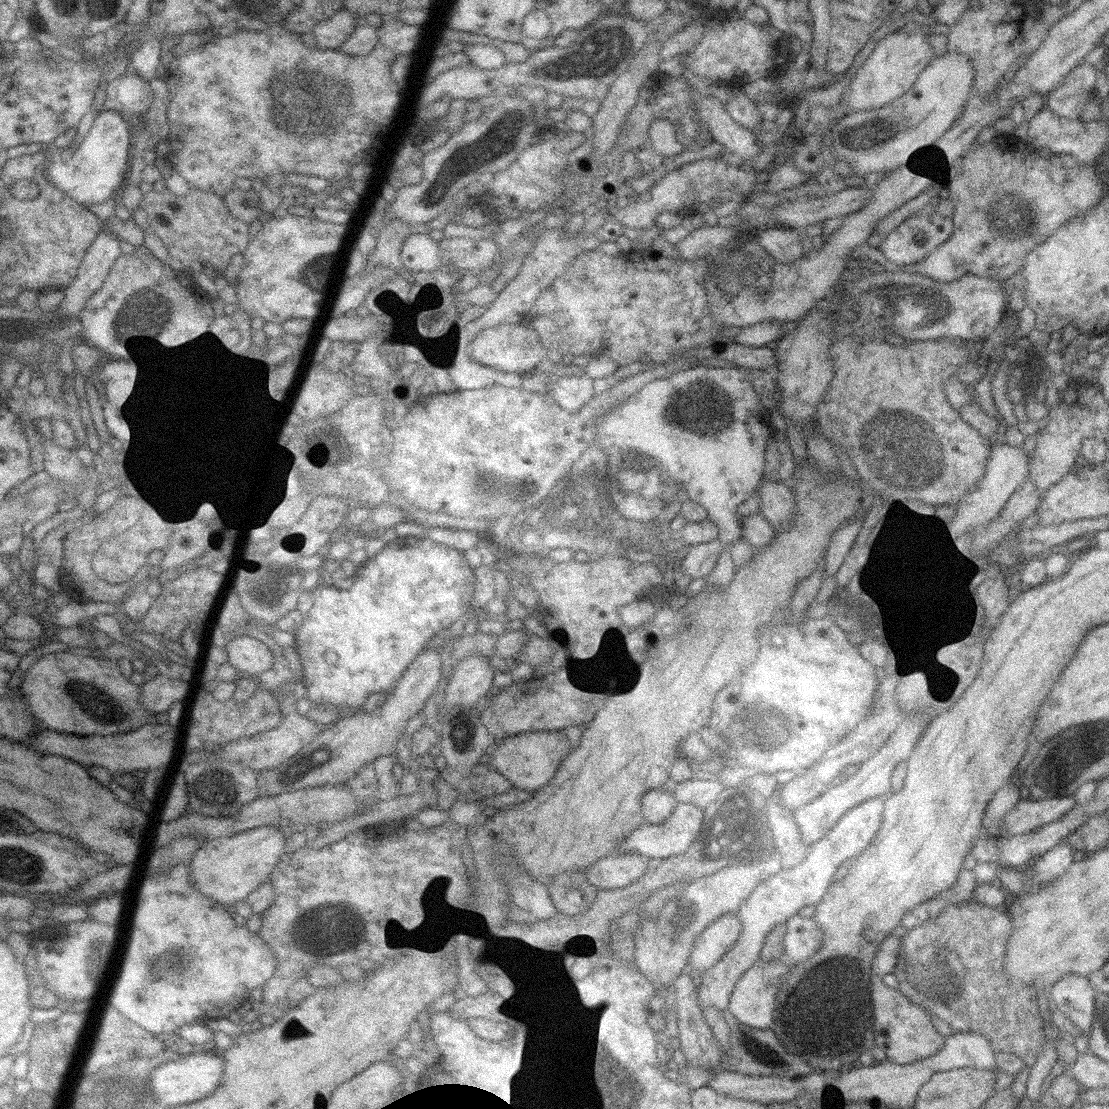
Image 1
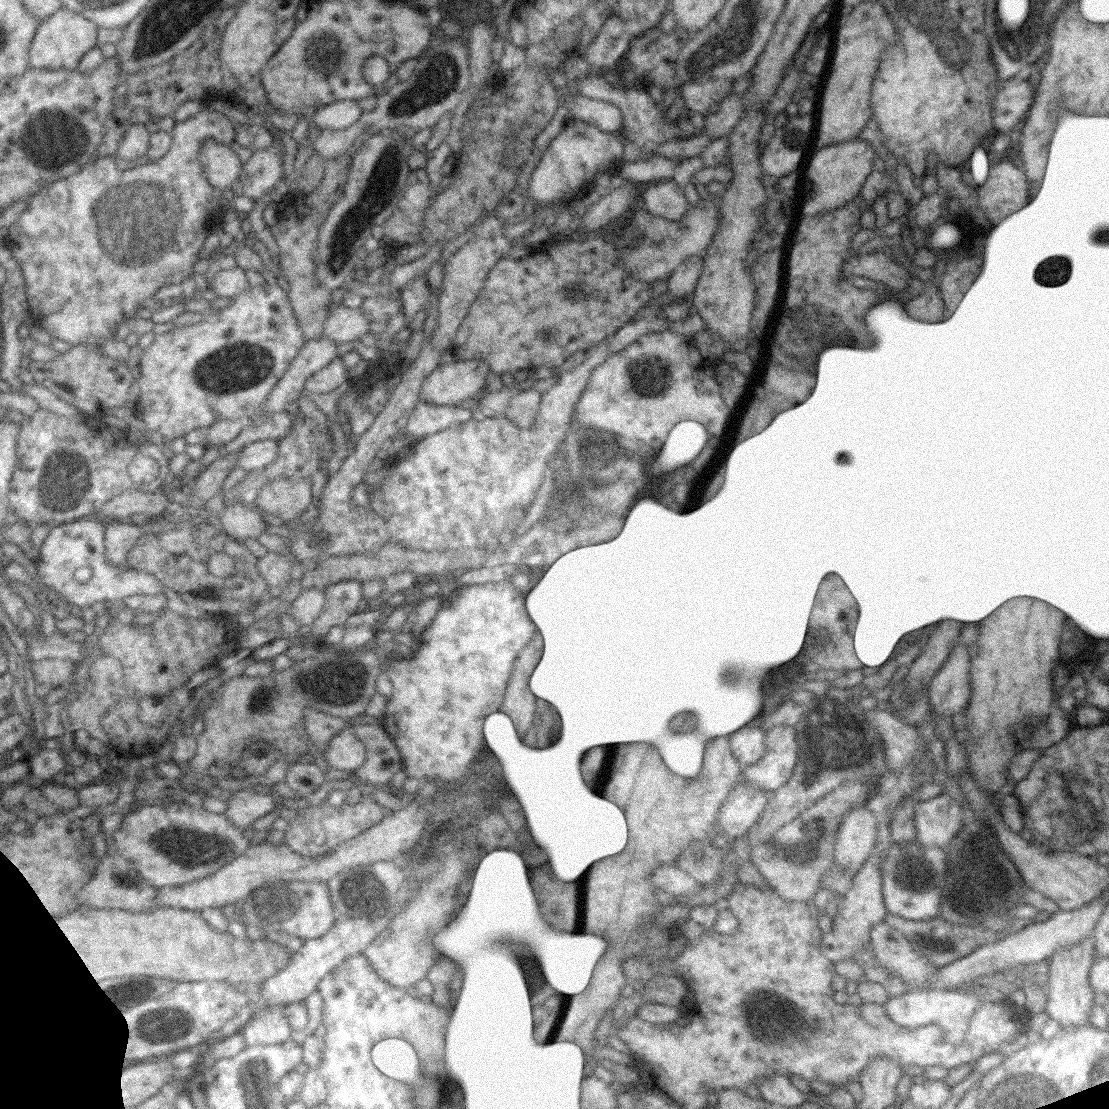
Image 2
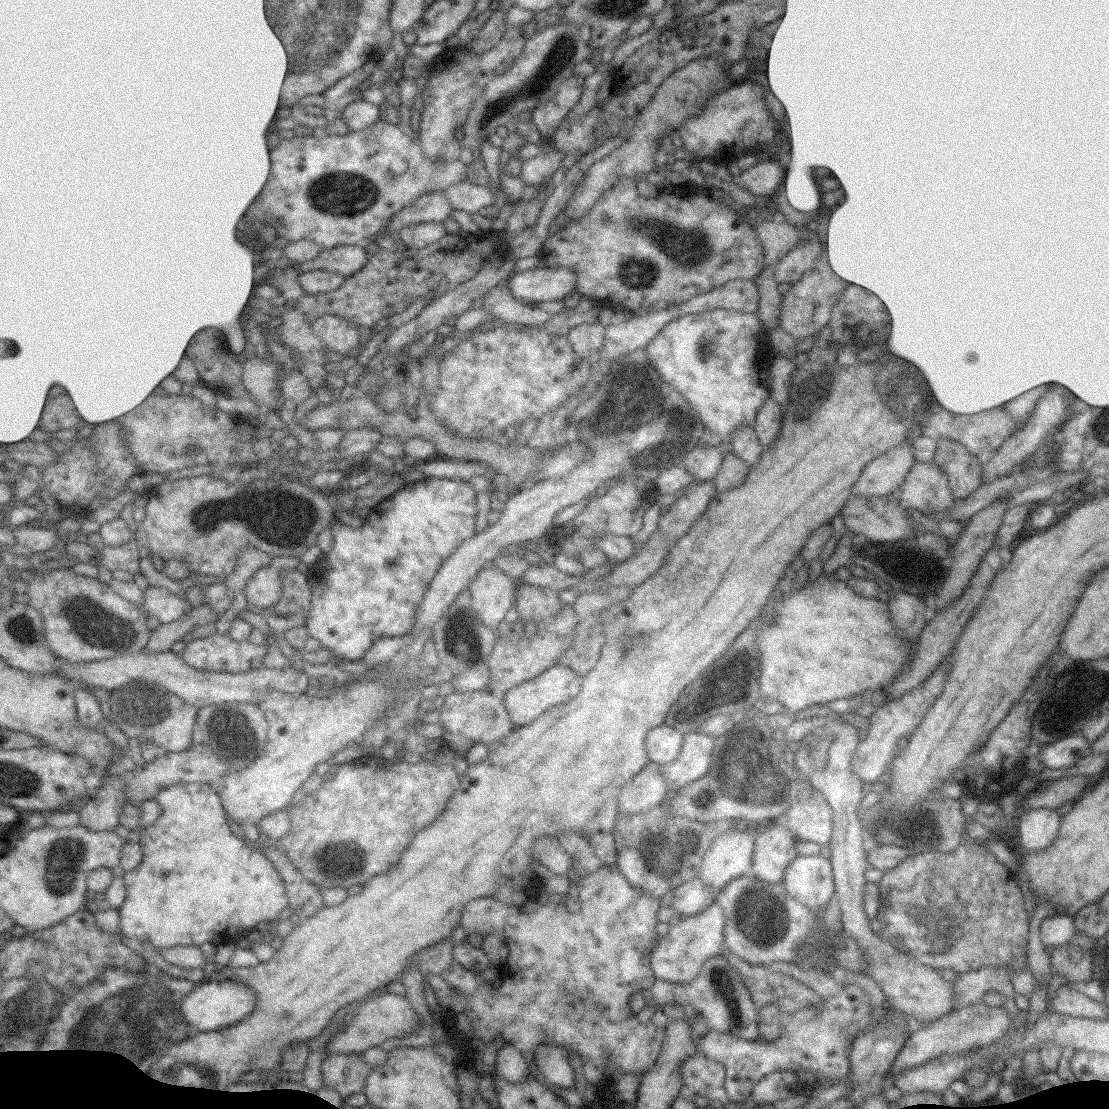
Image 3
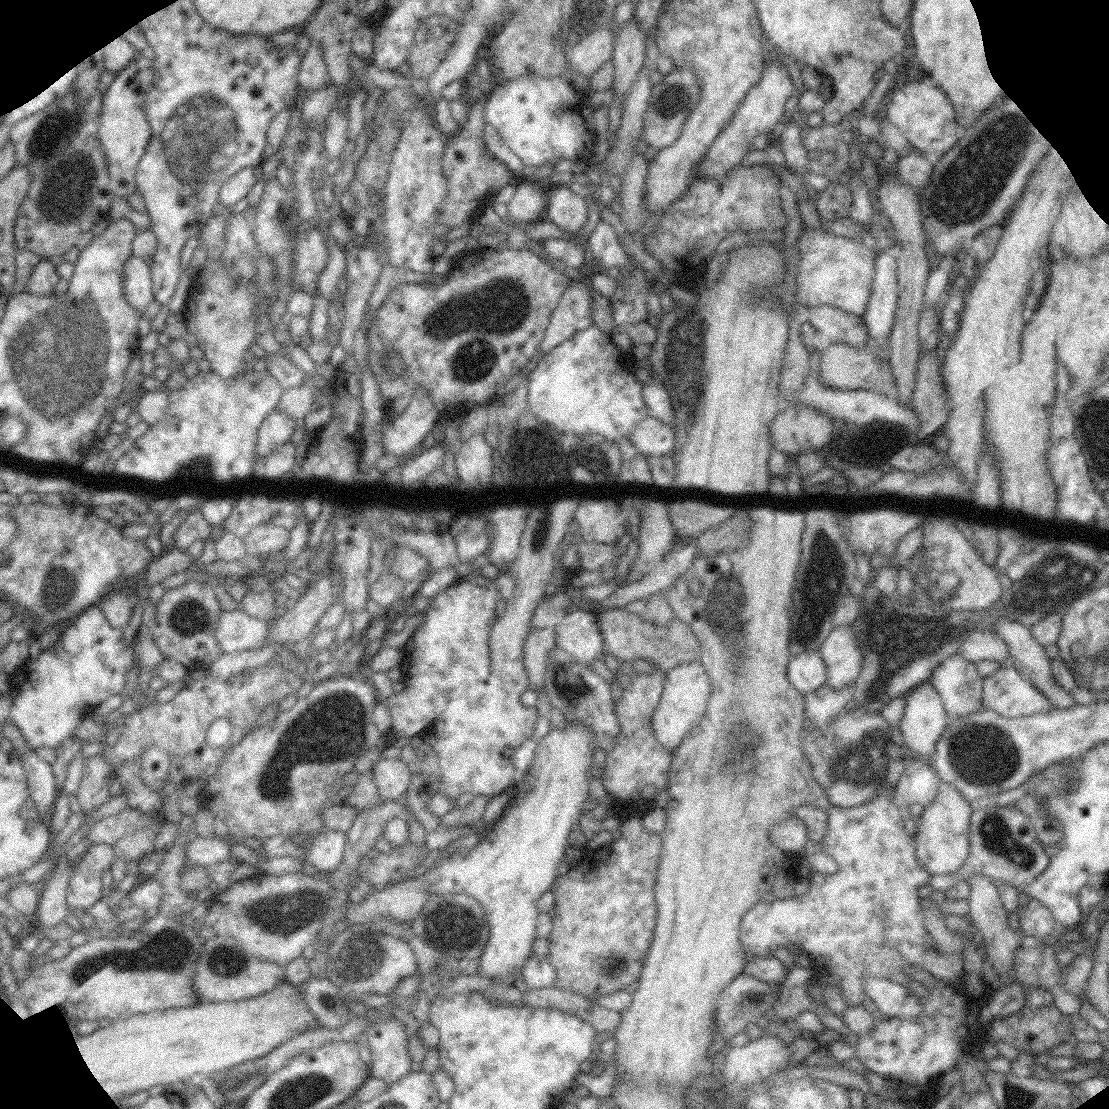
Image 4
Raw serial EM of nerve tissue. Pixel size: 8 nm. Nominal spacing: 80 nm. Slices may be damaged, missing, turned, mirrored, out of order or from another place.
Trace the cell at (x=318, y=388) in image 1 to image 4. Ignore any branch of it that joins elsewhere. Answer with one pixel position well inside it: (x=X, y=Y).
(x=264, y=539)

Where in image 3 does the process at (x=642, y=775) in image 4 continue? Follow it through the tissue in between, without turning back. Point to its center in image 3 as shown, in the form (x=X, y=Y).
(x=481, y=716)

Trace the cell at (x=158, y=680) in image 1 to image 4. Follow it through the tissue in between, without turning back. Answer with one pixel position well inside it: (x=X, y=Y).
(x=326, y=852)

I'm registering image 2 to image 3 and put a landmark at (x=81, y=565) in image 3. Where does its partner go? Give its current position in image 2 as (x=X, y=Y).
(x=161, y=797)

